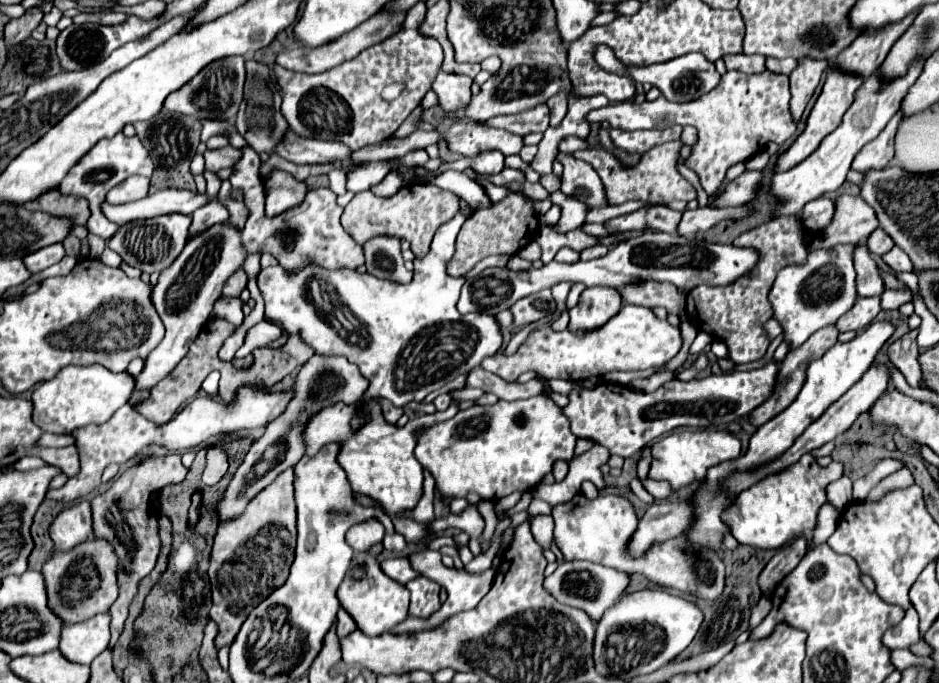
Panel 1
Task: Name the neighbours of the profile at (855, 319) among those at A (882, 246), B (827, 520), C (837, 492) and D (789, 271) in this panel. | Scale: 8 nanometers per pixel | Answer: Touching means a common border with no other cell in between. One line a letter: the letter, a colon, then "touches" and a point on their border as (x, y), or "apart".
A: apart
B: apart
C: apart
D: touches (847, 311)

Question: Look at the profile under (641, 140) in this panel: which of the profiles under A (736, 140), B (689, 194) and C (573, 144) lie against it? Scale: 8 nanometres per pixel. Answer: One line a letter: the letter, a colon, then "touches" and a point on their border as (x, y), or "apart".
A: touches (646, 130)
B: touches (660, 144)
C: apart

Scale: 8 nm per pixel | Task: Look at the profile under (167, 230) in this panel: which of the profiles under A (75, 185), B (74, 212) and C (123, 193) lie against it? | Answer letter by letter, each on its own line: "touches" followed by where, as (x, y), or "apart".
A: touches (113, 233)
B: apart
C: apart

